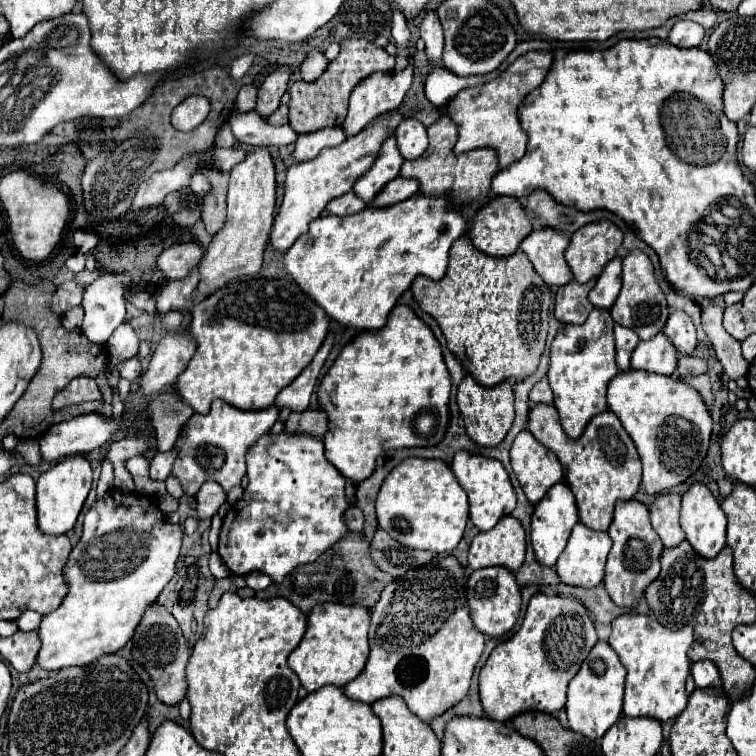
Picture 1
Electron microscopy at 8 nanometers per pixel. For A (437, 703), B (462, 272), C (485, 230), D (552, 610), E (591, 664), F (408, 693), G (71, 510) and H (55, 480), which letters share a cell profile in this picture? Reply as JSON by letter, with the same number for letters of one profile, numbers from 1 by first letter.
{"A":1,"B":2,"C":3,"D":4,"E":5,"F":1,"G":6,"H":6}

